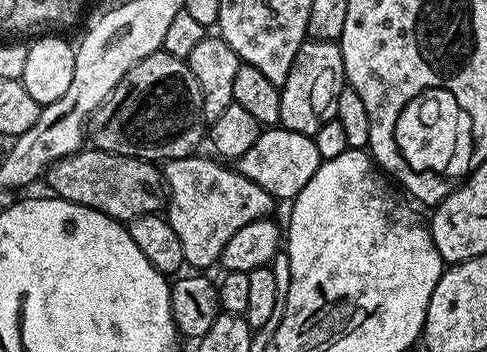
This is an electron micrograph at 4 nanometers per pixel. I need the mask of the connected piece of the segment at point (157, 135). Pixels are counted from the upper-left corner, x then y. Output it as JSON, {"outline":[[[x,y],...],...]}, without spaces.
{"outline":[[[164,50],[152,52],[135,66],[131,66],[115,86],[105,103],[88,119],[87,140],[90,145],[104,152],[130,156],[150,162],[168,162],[194,155],[203,144],[207,121],[203,114],[203,102],[199,82],[191,74],[188,63],[180,56],[172,56]]]}

